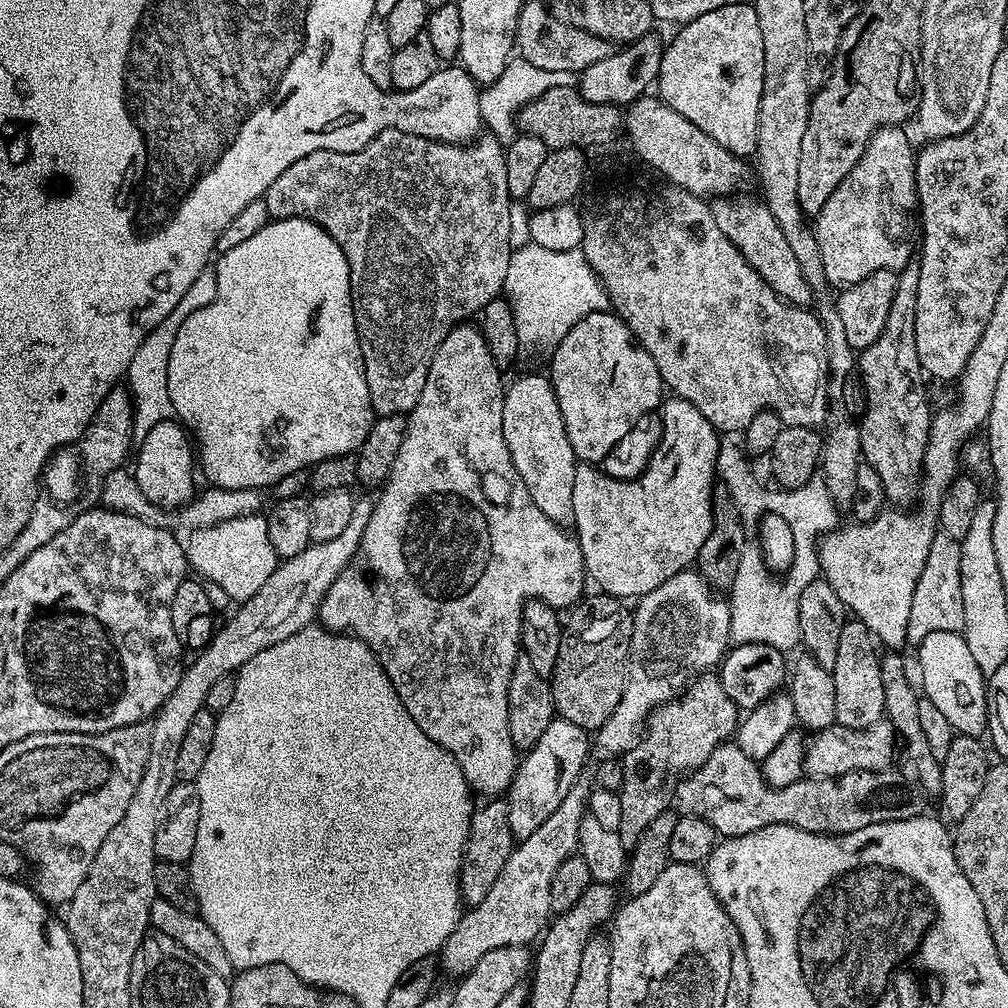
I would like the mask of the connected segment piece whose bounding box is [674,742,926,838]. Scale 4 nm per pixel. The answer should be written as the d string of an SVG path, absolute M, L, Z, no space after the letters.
M727 742L714 750L701 768L675 785L675 807L683 815L706 818L706 822L710 822L716 833L724 838L750 834L771 824L798 826L807 832L817 832L819 836L845 836L854 830L862 830L862 826L874 826L878 822L894 822L925 815L924 796L919 792L921 789L915 783L912 785L902 773L892 771L851 772L836 778L817 780L802 778L790 786L772 788L764 780L761 765L751 760L735 742Z

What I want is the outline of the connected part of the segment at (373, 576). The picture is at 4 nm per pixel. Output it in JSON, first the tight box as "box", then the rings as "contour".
{"box":[319,323,586,798],"contour":[[[475,323],[457,324],[442,338],[434,358],[430,362],[430,370],[426,374],[426,386],[422,386],[422,395],[407,413],[408,429],[402,438],[402,446],[398,450],[398,458],[394,458],[394,466],[388,479],[379,489],[370,522],[366,522],[366,534],[362,534],[360,549],[342,574],[326,590],[326,598],[320,603],[319,623],[329,632],[348,633],[357,636],[378,658],[384,668],[384,673],[390,678],[402,706],[426,730],[438,746],[442,746],[462,766],[462,778],[466,778],[473,793],[484,795],[484,798],[496,798],[507,793],[516,777],[518,750],[510,738],[508,725],[508,687],[514,662],[522,655],[520,647],[520,615],[525,604],[530,600],[541,600],[557,610],[571,609],[585,595],[586,573],[584,559],[580,549],[580,541],[571,531],[546,518],[538,506],[534,506],[534,498],[530,498],[530,490],[526,490],[526,482],[518,474],[514,462],[510,458],[510,450],[506,450],[506,438],[502,434],[502,402],[504,401],[505,385],[500,384],[502,369],[494,362],[494,354],[490,354],[490,346],[486,346],[486,338],[480,333]]]}

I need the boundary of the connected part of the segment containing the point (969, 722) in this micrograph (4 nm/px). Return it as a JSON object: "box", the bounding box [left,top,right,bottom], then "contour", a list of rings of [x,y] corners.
{"box":[918,633,988,738],"contour":[[[938,633],[929,634],[921,640],[918,645],[920,651],[920,680],[924,683],[923,695],[944,717],[950,721],[953,733],[962,736],[974,736],[977,738],[985,735],[988,727],[988,686],[986,683],[986,673],[974,662],[974,654],[970,654],[970,646],[966,646],[961,633]]]}

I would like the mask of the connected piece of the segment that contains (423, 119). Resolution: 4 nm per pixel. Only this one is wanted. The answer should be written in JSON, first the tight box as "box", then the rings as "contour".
{"box":[382,66,482,145],"contour":[[[441,66],[427,82],[414,89],[414,102],[382,110],[382,126],[427,140],[440,140],[444,144],[465,145],[477,139],[482,132],[479,114],[480,91],[476,81],[465,68]]]}

